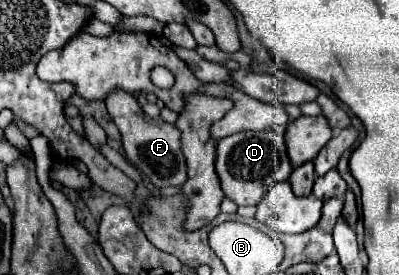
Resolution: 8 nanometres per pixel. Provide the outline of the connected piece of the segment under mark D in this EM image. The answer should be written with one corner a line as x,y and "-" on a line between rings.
274,129
272,131
244,131
236,135
228,135
226,139
220,139
216,145
216,173
222,183
222,191
228,199
232,199
236,205
258,205
268,191
278,181
286,181
292,173
292,165
286,153
284,145
284,135
278,135

